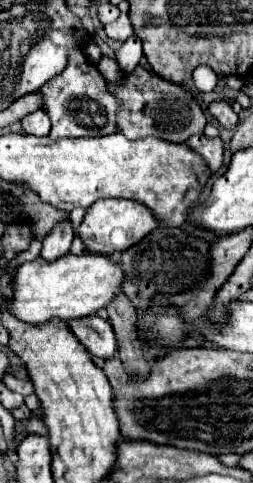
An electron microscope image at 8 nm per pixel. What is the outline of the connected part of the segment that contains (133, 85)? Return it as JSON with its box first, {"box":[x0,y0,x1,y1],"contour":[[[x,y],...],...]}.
{"box":[106,65,206,143],"contour":[[[142,65],[132,73],[126,73],[124,83],[106,83],[106,87],[120,101],[116,125],[118,133],[124,133],[128,139],[144,139],[152,135],[170,143],[186,143],[192,135],[204,131],[206,115],[192,93],[186,87],[164,81]]]}

